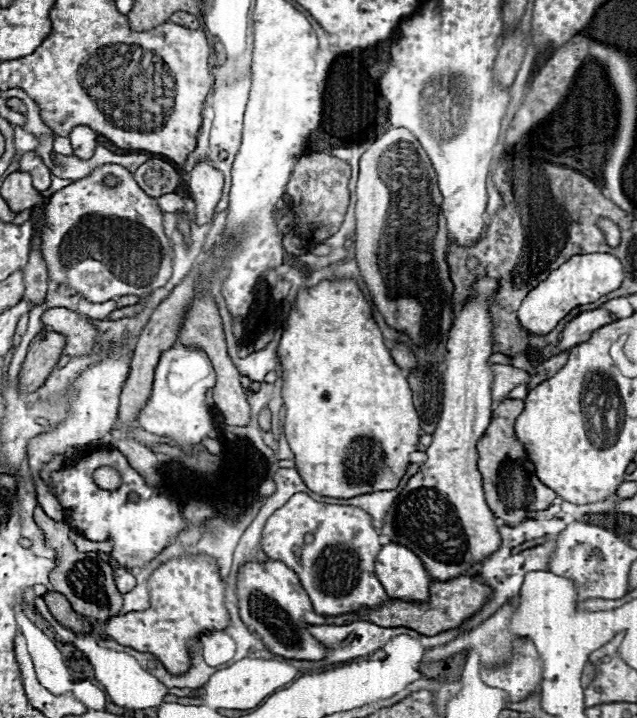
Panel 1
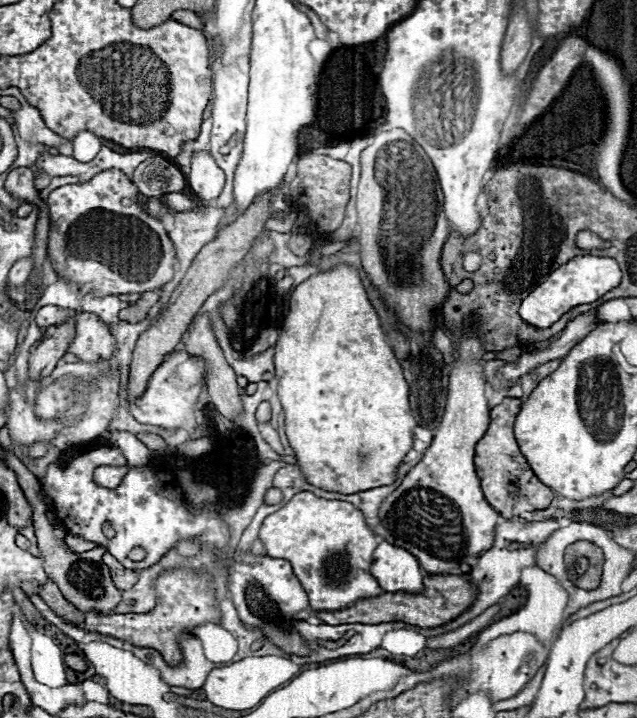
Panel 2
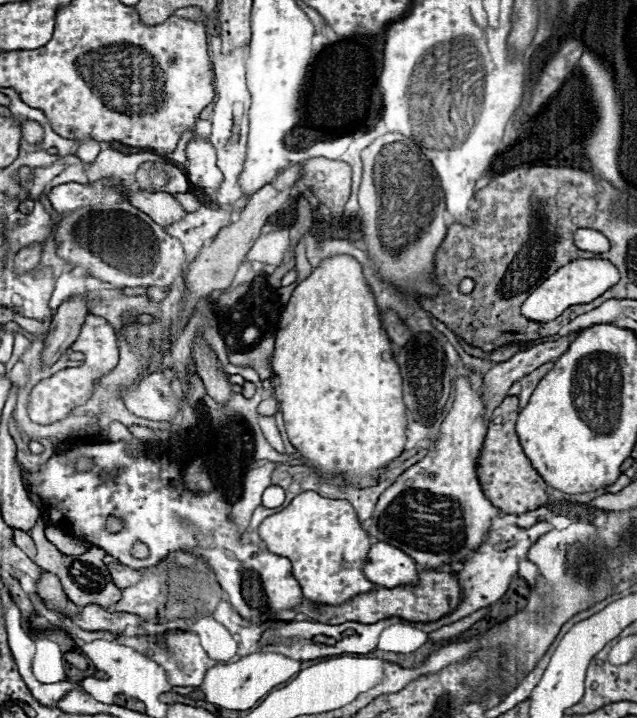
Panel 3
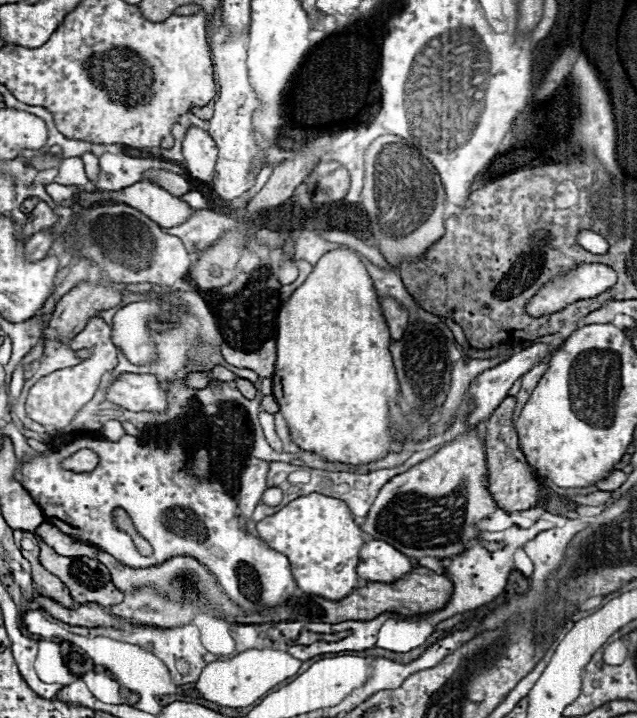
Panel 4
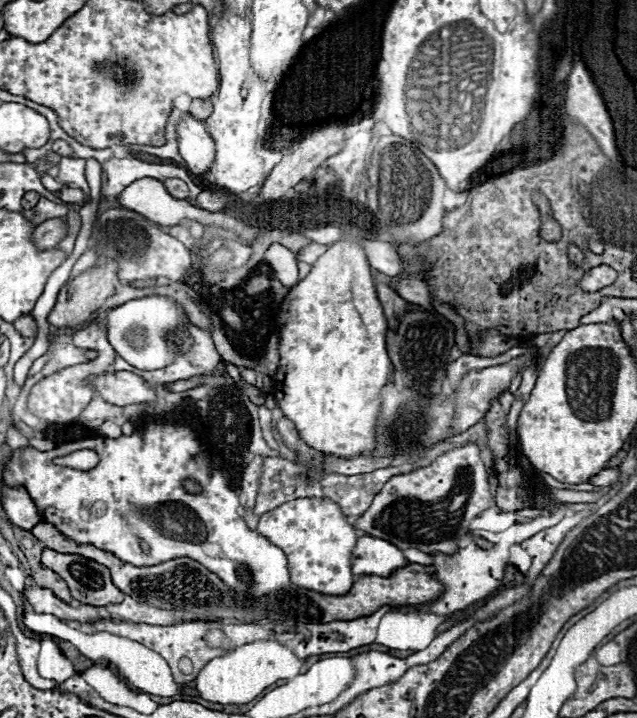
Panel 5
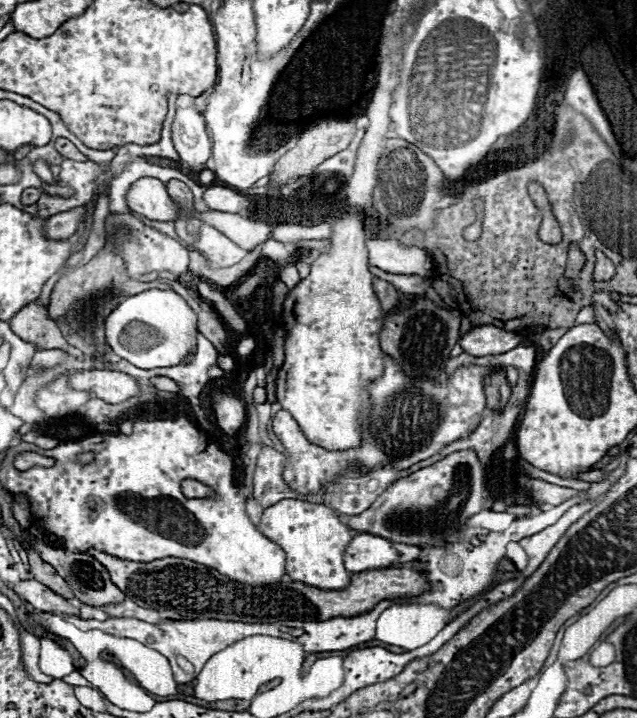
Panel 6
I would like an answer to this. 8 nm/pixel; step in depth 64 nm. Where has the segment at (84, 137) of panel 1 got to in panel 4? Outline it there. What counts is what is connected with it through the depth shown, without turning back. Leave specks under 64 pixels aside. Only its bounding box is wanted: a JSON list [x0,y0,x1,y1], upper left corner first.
[82,152,98,186]

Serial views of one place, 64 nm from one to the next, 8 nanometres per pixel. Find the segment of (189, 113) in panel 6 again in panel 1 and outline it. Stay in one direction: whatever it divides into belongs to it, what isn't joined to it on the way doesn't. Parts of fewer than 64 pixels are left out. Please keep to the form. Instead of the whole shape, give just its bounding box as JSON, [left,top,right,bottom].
[188,162,224,226]

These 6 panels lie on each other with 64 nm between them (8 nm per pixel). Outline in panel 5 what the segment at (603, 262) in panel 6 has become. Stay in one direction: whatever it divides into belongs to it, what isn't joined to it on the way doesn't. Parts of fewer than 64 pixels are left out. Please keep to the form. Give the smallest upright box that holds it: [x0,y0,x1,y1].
[578,264,616,292]

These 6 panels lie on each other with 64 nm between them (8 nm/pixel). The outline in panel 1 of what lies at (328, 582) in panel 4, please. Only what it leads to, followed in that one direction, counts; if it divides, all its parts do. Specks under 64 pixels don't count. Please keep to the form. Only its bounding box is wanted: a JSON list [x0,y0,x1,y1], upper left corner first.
[262,494,390,616]

